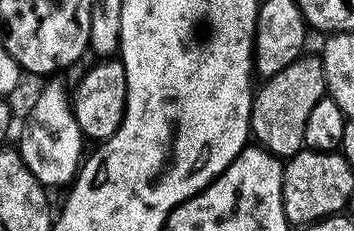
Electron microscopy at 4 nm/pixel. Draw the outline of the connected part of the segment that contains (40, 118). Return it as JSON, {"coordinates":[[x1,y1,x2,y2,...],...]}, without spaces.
{"coordinates":[[47,82,39,92,39,97,31,104,31,113,27,116,27,125,19,136,17,147,25,166,41,182,44,188,54,189,54,184,70,185,74,181,75,174,79,170,84,159,83,144,85,137,79,129,79,123,73,111,73,100,59,84]]}

